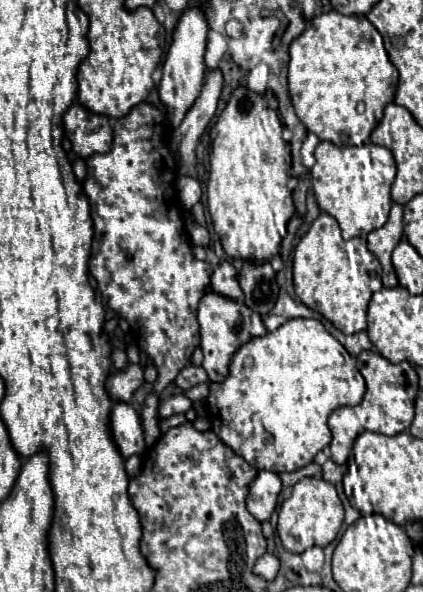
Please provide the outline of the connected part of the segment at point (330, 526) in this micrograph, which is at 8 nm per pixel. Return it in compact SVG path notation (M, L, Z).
M303 478L293 486L291 496L279 508L277 534L285 550L301 554L311 546L325 548L329 542L335 540L335 536L341 530L341 524L343 524L343 504L337 496L335 486L321 478Z

